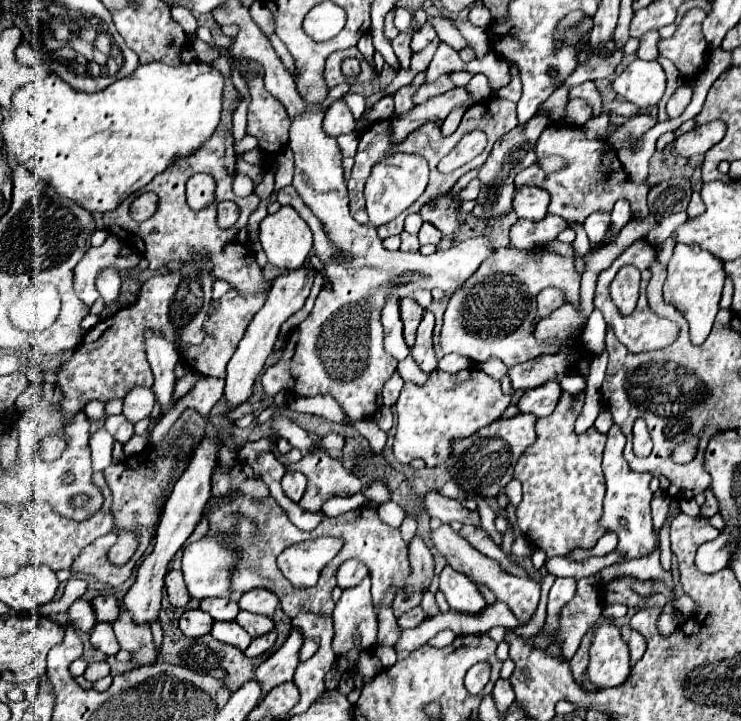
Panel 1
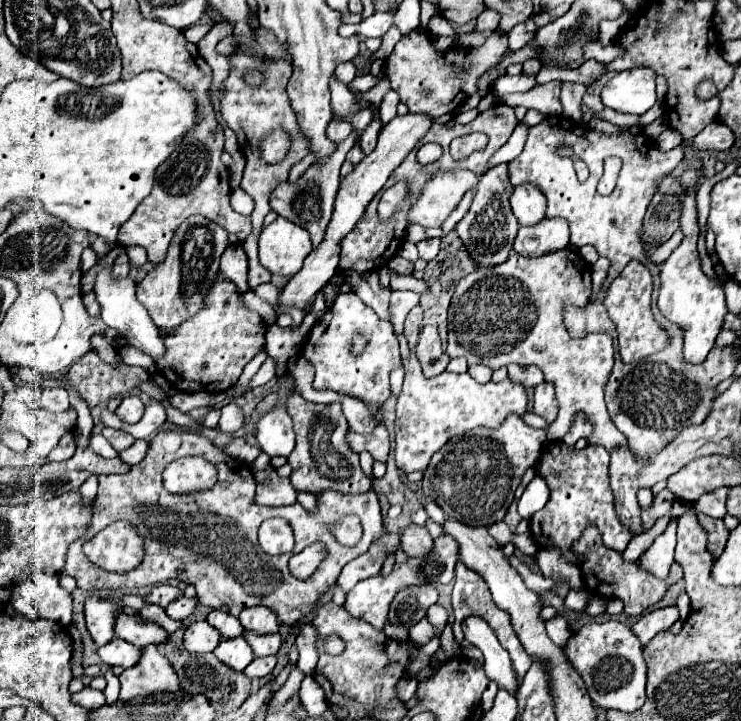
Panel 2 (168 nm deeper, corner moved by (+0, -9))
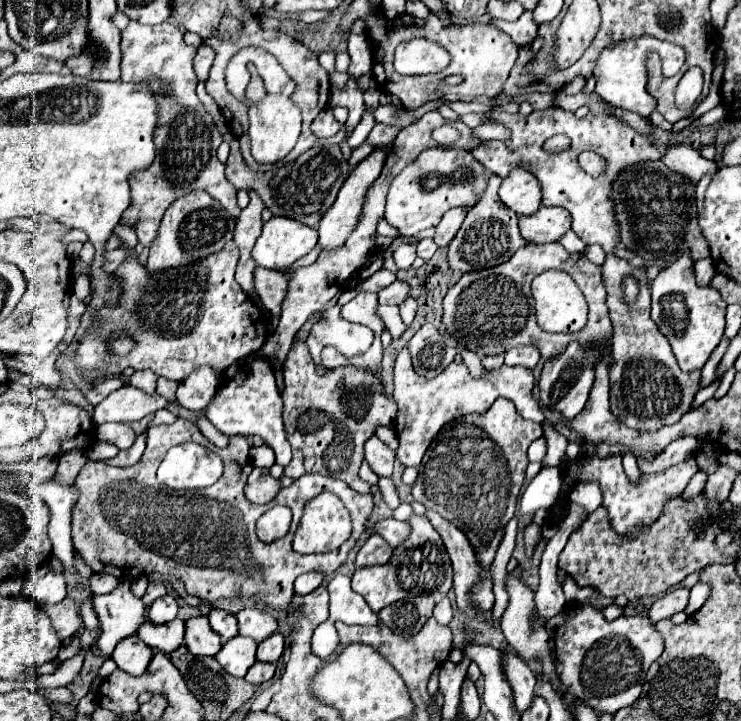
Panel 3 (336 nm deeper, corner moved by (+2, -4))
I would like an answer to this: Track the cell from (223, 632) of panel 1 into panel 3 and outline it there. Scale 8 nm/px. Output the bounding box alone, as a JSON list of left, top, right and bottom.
[217,636,257,678]

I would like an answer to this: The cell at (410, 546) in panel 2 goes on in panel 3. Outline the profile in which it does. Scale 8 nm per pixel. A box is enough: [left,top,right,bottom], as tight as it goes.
[375,518,411,548]

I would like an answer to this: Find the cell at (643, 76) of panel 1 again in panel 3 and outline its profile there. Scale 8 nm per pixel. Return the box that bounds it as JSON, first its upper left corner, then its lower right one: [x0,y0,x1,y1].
[595,36,685,116]

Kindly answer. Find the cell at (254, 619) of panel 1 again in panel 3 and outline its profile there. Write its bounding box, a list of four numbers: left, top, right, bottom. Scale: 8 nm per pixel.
[257,632,283,662]

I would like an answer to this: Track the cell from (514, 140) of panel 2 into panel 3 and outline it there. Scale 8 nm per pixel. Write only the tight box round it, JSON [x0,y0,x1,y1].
[435,208,465,246]

